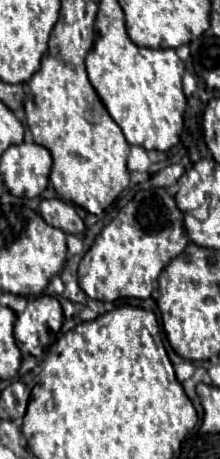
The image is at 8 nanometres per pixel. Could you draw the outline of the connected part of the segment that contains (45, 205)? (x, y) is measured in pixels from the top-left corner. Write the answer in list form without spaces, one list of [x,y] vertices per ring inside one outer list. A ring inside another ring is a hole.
[[[44,199],[40,203],[38,211],[46,219],[46,223],[50,223],[52,227],[62,229],[64,233],[80,235],[84,231],[84,221],[78,217],[78,213],[74,211],[74,207],[70,203],[66,203],[66,201]]]

